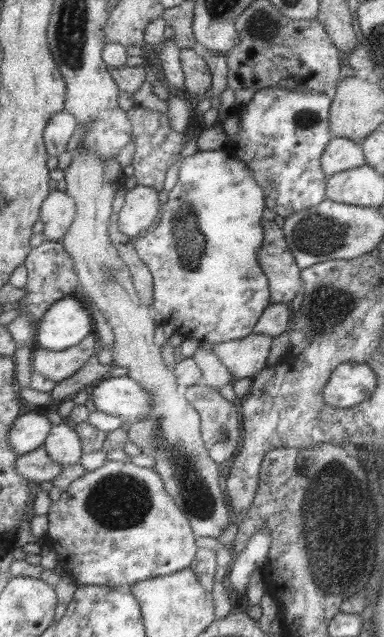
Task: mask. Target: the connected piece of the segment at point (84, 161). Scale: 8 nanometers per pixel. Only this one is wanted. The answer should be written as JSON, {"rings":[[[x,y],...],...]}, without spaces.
{"rings":[[[79,147],[72,152],[72,161],[69,167],[64,171],[64,181],[66,184],[65,194],[73,201],[75,204],[75,216],[73,222],[70,224],[70,227],[67,229],[65,236],[60,241],[61,245],[64,247],[64,250],[69,254],[69,257],[73,262],[73,269],[75,270],[77,276],[78,289],[83,290],[83,294],[91,300],[91,303],[95,304],[98,307],[99,311],[102,313],[103,317],[106,319],[113,335],[114,340],[110,351],[112,353],[112,365],[116,365],[119,367],[125,367],[127,369],[126,376],[133,381],[136,381],[147,393],[149,396],[150,412],[142,417],[139,421],[134,421],[129,426],[129,431],[127,431],[128,441],[133,443],[135,447],[139,447],[140,454],[146,455],[147,457],[151,457],[154,463],[154,472],[159,475],[161,481],[164,483],[163,487],[165,491],[171,496],[173,503],[186,515],[187,521],[191,523],[191,529],[193,529],[193,533],[195,535],[203,535],[203,537],[217,537],[223,533],[224,529],[227,529],[227,526],[233,521],[233,517],[230,511],[230,505],[227,503],[227,498],[225,497],[225,493],[219,490],[219,469],[217,468],[217,464],[209,457],[207,449],[205,449],[204,443],[200,437],[200,417],[196,412],[196,409],[185,399],[183,396],[177,393],[177,385],[175,385],[175,376],[172,374],[163,362],[161,358],[161,353],[159,352],[159,346],[155,344],[153,341],[153,332],[155,327],[155,320],[152,317],[152,311],[149,309],[149,306],[141,303],[139,297],[137,297],[137,293],[135,292],[132,279],[130,276],[130,271],[128,267],[123,263],[123,260],[119,257],[117,249],[113,247],[113,244],[110,242],[108,238],[108,222],[109,217],[112,213],[112,200],[114,197],[115,189],[112,185],[109,185],[105,179],[103,179],[103,163],[101,163],[101,159],[97,157],[97,155],[93,155],[93,151],[87,151],[85,147]]]}

